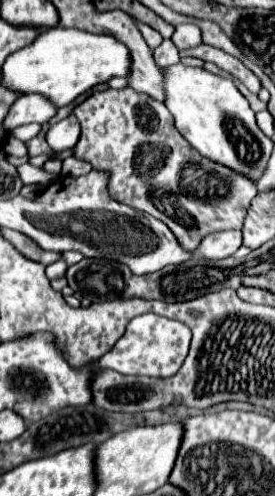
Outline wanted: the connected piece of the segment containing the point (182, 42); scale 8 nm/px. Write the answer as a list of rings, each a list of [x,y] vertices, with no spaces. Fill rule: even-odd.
[[[191,23],[179,25],[179,27],[175,27],[175,33],[173,33],[171,41],[175,43],[175,47],[179,51],[181,49],[191,49],[191,47],[201,43],[201,29],[197,25],[191,25]]]

